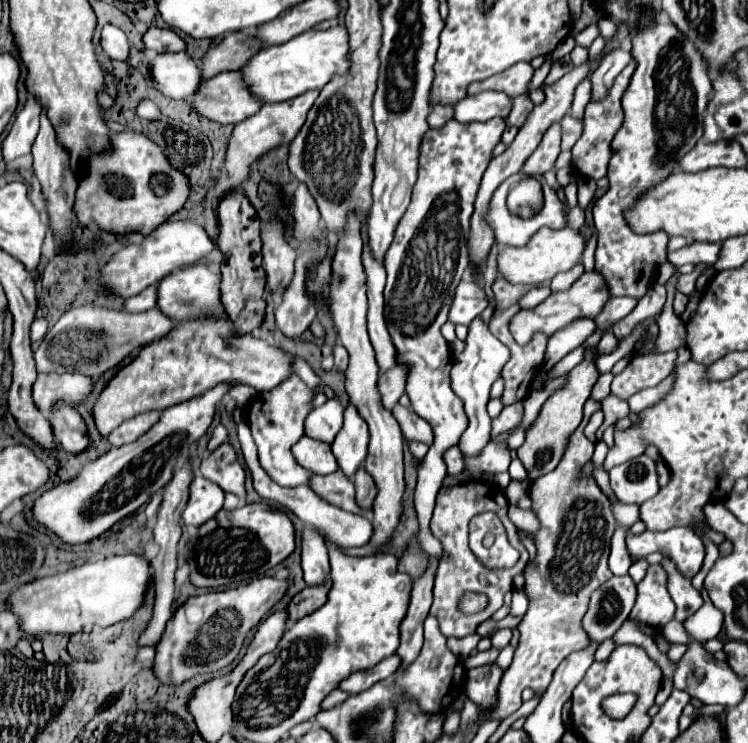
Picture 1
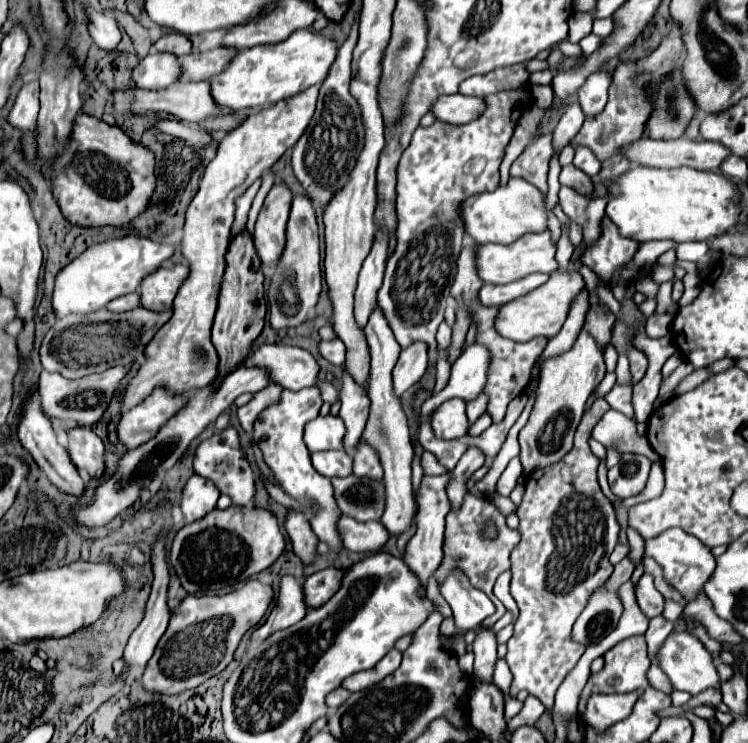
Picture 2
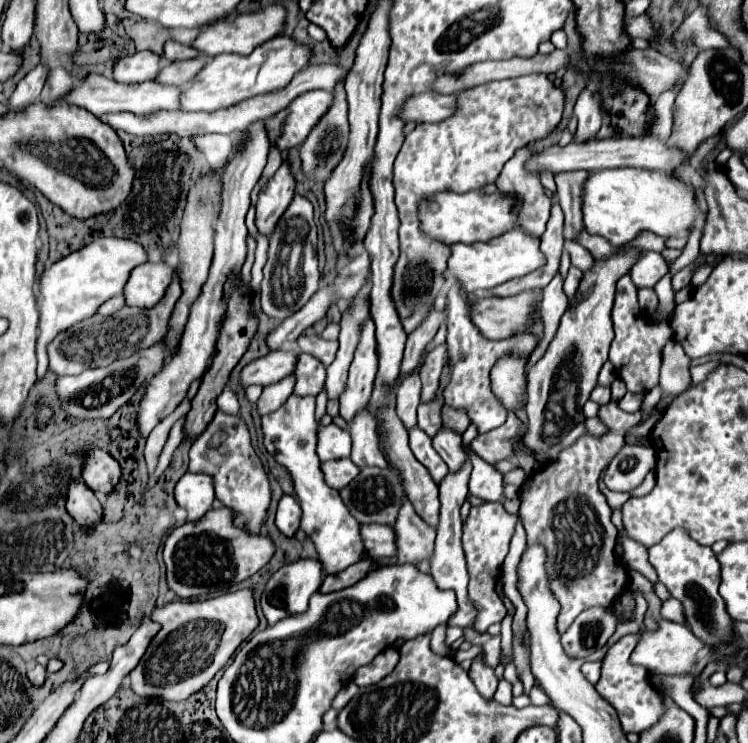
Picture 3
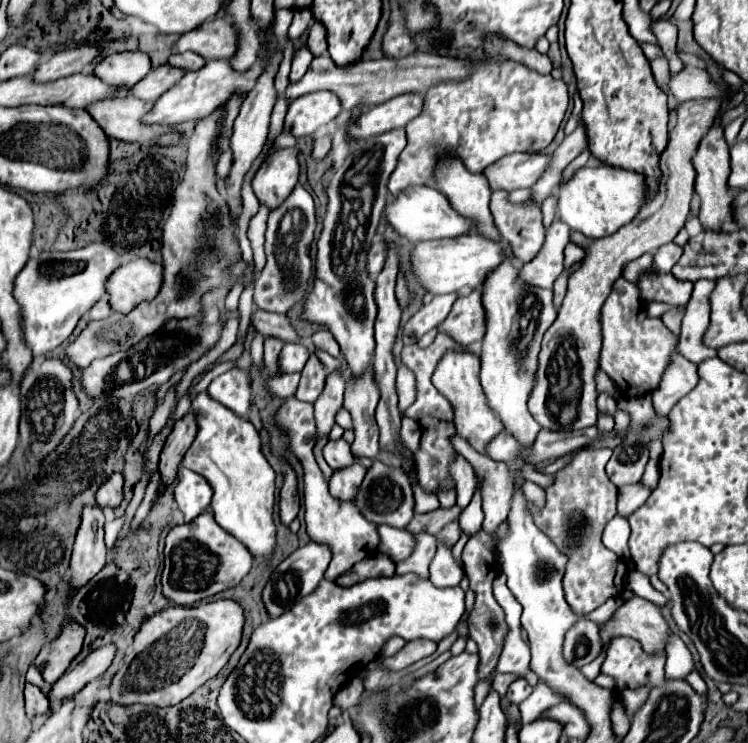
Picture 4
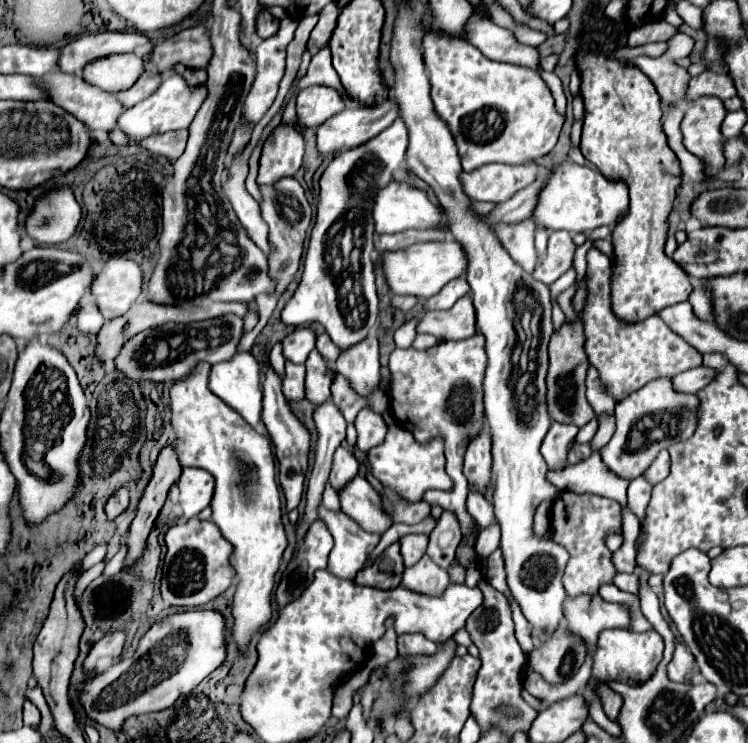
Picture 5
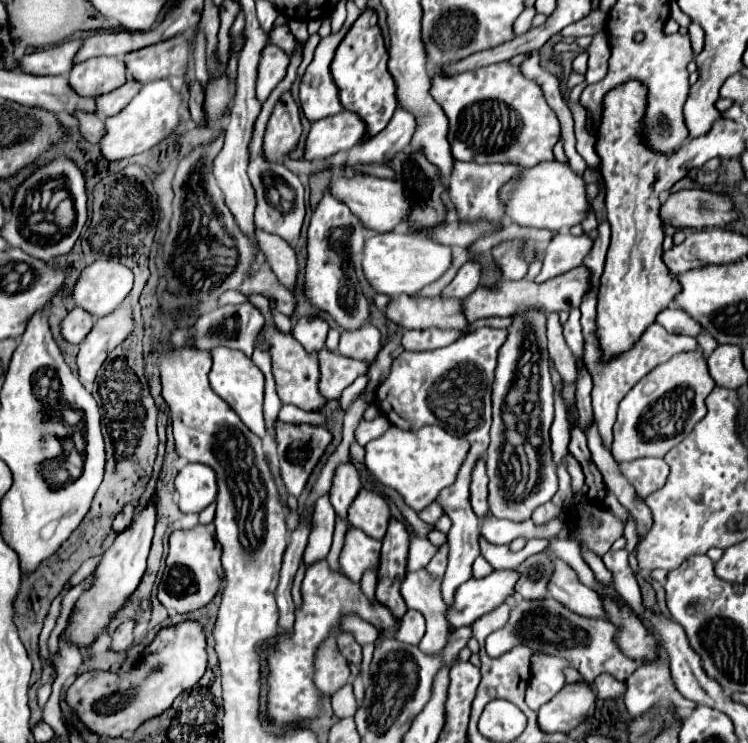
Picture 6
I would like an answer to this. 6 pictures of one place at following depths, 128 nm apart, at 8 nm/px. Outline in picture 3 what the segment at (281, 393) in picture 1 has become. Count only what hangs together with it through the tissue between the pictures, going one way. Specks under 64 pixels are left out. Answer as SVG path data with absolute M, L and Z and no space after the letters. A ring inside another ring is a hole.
M292 394L284 406L276 412L262 416L262 432L266 450L288 468L298 502L302 506L302 530L312 538L318 558L324 564L326 574L342 572L344 568L352 566L364 556L364 542L360 536L360 522L348 512L340 496L334 488L328 488L324 482L324 474L320 470L320 458L316 454L316 438L318 438L318 424L314 420L316 398L306 396L300 398Z

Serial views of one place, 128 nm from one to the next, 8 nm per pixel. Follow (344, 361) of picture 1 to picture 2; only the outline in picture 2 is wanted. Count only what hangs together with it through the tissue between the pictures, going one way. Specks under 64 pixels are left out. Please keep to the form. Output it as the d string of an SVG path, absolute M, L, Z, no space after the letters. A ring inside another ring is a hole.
M334 338L334 340L328 340L328 342L322 340L322 342L318 344L318 352L320 352L320 356L326 358L330 364L336 364L336 366L344 364L346 346L344 346L344 342L342 342L340 338Z

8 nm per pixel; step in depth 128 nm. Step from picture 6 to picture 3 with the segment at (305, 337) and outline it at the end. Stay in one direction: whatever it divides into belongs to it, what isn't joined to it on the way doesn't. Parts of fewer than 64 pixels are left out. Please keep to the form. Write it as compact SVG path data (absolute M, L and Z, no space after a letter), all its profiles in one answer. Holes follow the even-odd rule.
M276 350L276 352L268 352L266 356L250 362L242 374L240 380L244 386L250 384L272 384L274 380L282 380L286 376L290 376L296 368L298 362L298 354L296 352L284 352L284 350Z

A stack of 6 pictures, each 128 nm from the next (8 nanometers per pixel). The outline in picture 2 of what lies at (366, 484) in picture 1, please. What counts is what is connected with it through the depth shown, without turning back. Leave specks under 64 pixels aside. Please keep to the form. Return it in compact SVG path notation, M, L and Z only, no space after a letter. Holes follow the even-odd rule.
M360 442L356 446L356 454L354 454L354 474L356 476L370 476L374 480L382 480L382 468L380 468L380 458L378 452Z

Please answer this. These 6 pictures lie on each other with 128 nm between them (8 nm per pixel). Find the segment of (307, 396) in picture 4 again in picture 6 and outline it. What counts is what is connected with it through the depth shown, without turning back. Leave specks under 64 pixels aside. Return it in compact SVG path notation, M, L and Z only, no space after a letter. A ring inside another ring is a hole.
M322 348L318 352L320 358L320 392L328 400L338 400L342 390L350 386L358 376L364 376L370 368L364 360L354 360L340 356L336 352L330 352L328 348Z

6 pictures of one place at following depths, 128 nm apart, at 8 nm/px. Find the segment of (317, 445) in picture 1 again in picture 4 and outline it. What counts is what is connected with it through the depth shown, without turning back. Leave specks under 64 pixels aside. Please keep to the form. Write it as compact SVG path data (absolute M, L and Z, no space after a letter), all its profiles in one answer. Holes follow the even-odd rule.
M358 462L352 464L352 468L346 468L344 472L334 472L330 478L330 494L344 502L354 502L358 494L358 486L362 484L366 474L366 468Z

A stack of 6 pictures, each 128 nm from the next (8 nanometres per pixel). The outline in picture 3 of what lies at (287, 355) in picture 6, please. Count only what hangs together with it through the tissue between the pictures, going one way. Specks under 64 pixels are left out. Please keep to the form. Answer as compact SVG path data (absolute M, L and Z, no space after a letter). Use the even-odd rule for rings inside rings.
M286 376L282 380L274 382L274 384L264 386L262 396L258 398L258 404L256 404L258 414L264 416L264 414L280 408L288 400L288 396L294 392L294 384L296 384L296 378L294 376Z

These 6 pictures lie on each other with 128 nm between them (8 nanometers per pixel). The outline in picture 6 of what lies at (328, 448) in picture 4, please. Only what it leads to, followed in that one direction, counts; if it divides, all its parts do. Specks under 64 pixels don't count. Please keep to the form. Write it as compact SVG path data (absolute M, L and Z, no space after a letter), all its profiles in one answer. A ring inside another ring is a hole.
M342 464L336 470L334 484L330 488L332 506L340 518L344 518L344 520L348 518L348 508L354 502L354 498L358 496L360 488L362 488L362 482L360 482L356 468L352 464Z

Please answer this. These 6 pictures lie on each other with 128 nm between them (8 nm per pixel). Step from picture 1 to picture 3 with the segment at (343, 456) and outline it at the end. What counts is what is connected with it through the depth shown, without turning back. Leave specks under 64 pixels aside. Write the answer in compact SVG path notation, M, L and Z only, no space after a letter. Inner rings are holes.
M368 316L360 328L358 348L354 352L354 360L350 364L350 376L344 394L340 396L340 416L352 422L352 416L368 406L368 396L372 396L372 380L376 376L376 338L374 338L374 322Z

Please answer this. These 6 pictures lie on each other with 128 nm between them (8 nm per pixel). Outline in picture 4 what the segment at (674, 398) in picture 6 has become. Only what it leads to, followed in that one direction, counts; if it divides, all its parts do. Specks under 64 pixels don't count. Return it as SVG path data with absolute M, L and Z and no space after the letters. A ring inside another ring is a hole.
M640 394L640 396L634 396L634 398L622 398L622 400L618 400L618 408L624 410L630 416L630 424L626 428L628 432L626 432L624 440L612 450L612 458L606 464L606 474L612 480L612 484L616 484L620 488L620 486L626 486L626 484L636 484L642 478L644 468L646 468L648 458L650 458L648 456L648 444L654 438L662 438L668 432L670 420L666 416L656 416L650 394Z

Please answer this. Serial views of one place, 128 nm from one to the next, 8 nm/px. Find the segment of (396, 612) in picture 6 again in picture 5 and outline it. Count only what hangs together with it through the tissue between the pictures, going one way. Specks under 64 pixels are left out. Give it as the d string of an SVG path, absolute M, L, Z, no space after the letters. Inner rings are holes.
M394 542L380 554L380 562L376 560L366 570L360 570L358 576L354 578L354 582L360 586L394 590L400 586L402 572L404 572L404 564L402 564L402 556L400 556L400 544Z

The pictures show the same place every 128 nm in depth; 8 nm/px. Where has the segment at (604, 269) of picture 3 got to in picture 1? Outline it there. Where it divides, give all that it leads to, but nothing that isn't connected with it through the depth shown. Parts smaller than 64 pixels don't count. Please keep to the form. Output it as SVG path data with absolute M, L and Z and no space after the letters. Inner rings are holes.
M586 350L584 360L566 374L566 384L562 388L554 390L550 394L550 398L542 404L536 420L526 430L526 442L518 448L518 458L528 472L528 480L536 480L536 476L552 472L558 466L558 462L562 460L562 456L568 448L570 434L582 422L584 402L590 398L590 390L596 384L598 376L600 376L600 372L596 368L596 352Z

